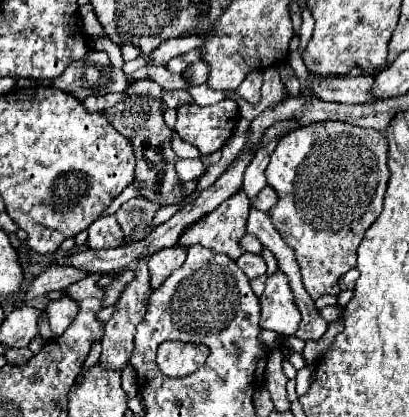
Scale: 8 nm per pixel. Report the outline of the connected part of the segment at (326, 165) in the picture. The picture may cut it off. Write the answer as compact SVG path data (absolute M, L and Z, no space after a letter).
M342 121L310 123L280 137L266 167L268 185L278 193L278 205L270 211L270 215L282 239L288 243L288 247L294 249L302 271L302 283L312 299L318 299L326 293L338 295L338 279L348 269L356 267L356 249L360 239L382 209L388 183L386 157L388 145L382 133Z

